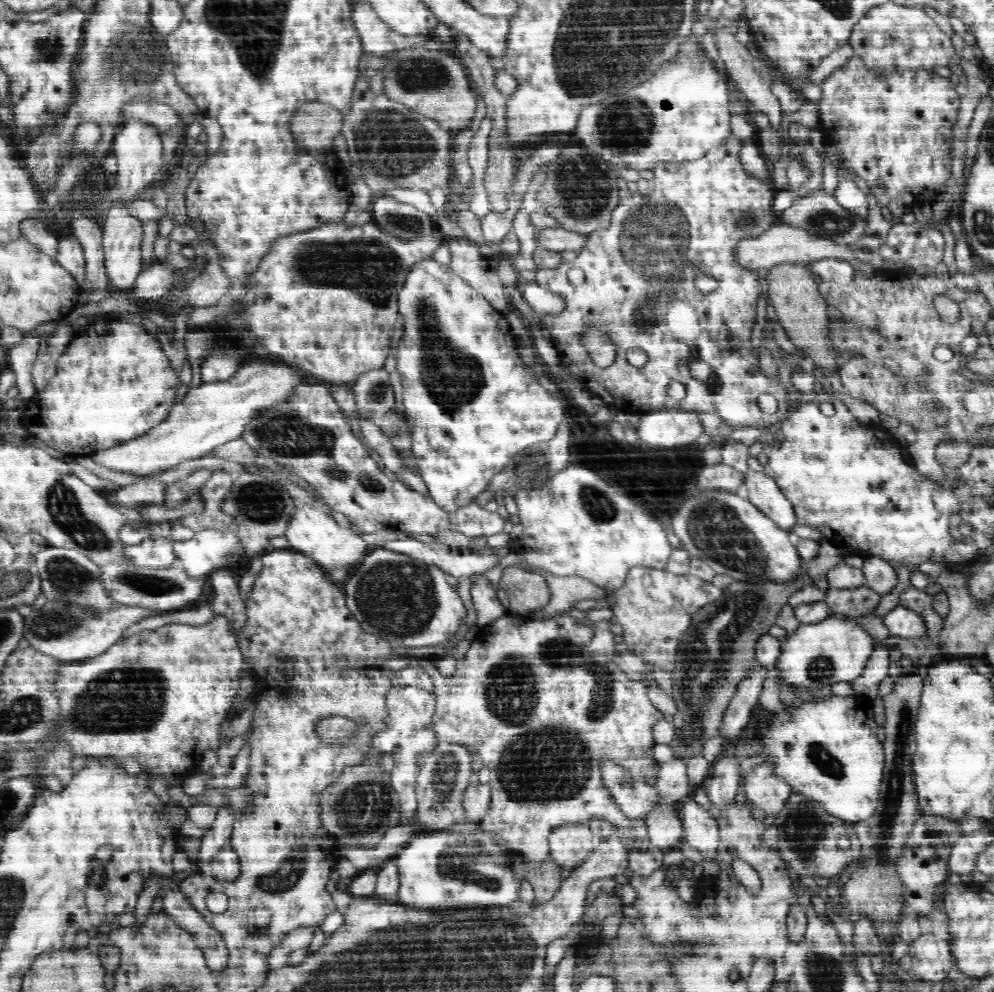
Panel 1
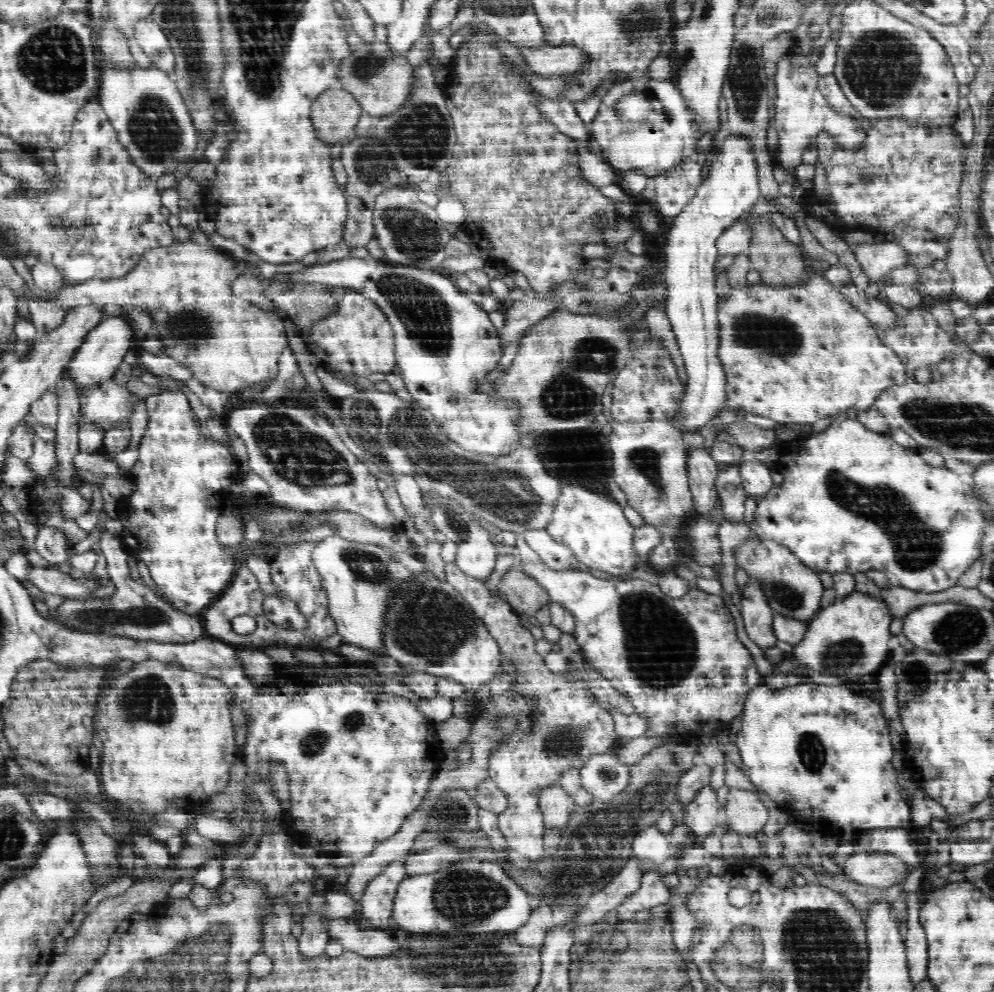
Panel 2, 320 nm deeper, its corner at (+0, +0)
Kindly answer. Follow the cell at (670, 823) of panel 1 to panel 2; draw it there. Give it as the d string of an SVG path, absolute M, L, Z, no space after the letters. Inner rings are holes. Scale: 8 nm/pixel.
M656 826L646 827L636 835L631 851L632 856L658 866L661 866L673 853L669 835L660 832Z

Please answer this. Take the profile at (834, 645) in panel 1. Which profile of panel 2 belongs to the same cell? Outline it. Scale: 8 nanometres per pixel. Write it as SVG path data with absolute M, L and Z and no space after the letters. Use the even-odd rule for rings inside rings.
M853 593L843 599L838 599L835 604L822 608L819 615L812 619L805 630L803 638L794 645L793 657L798 664L813 670L815 673L827 676L836 676L845 682L852 682L858 677L868 677L868 672L878 673L888 663L888 646L892 633L890 624L893 621L887 606L877 598L870 598L864 594Z

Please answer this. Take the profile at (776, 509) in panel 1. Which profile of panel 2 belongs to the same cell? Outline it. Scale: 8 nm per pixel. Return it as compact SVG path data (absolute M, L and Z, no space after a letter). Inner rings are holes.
M745 460L739 464L742 484L748 496L756 502L773 487L770 466L760 460Z

